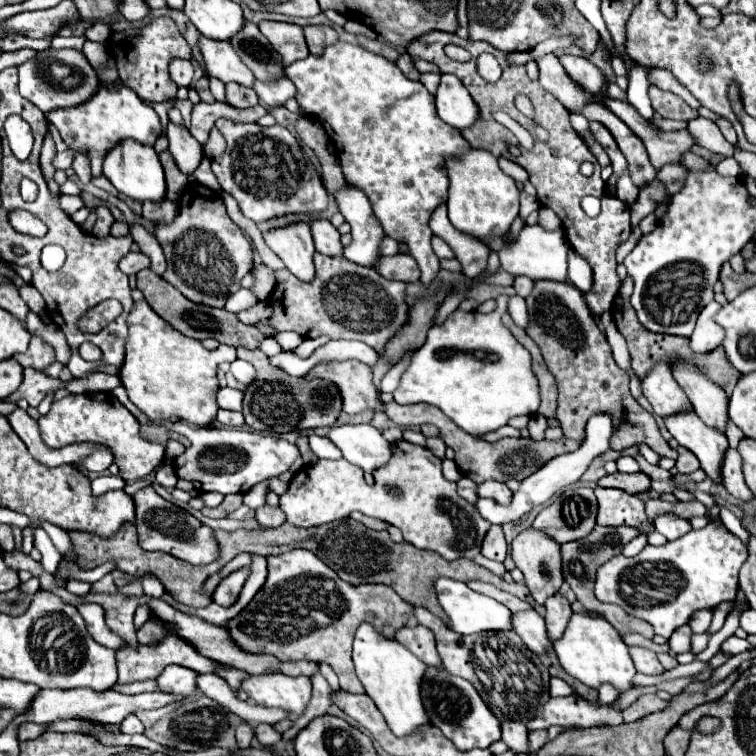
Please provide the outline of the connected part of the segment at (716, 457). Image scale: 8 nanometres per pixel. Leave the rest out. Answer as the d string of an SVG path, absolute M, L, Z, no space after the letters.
M696 411L668 415L664 423L672 437L700 459L700 465L706 471L706 475L712 481L720 483L720 459L724 457L724 449L728 449L726 433L708 427L696 415Z

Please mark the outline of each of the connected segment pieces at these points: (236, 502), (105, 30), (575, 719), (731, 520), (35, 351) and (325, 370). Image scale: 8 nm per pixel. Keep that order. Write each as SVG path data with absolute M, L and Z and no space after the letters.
M226 495L220 507L208 509L208 517L226 517L234 509L238 509L240 505L242 505L242 495Z
M94 23L94 25L86 31L86 39L90 39L90 41L98 41L98 43L104 43L104 41L108 39L110 33L112 33L112 31L110 31L108 25L104 25L104 23Z
M600 685L598 687L598 699L596 701L590 701L586 699L584 695L578 695L578 693L572 693L572 695L566 695L566 697L556 697L556 699L550 699L544 709L542 709L542 715L530 719L526 723L528 729L548 729L552 725L560 725L560 727L598 727L598 725L620 725L622 723L622 711L614 709L614 703L618 701L618 697L622 695L620 689L616 689L614 685Z
M720 507L720 519L722 519L722 523L734 533L734 535L740 535L740 539L742 539L742 543L746 543L748 541L748 537L750 537L750 533L740 525L740 521L736 519L736 515L734 513L730 513L728 509L724 509L724 507Z
M32 335L30 339L30 347L26 353L16 353L14 359L22 365L22 367L36 367L36 369L46 369L50 363L54 363L54 349L52 345L48 345L42 337Z
M346 359L346 361L324 361L314 365L308 375L304 375L304 379L324 379L330 381L338 387L340 397L342 397L342 409L346 413L362 413L366 409L370 411L382 411L382 401L378 399L378 391L372 383L372 369L356 359Z

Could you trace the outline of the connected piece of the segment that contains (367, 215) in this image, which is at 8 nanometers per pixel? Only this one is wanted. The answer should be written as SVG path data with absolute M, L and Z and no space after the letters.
M346 183L342 189L334 191L334 199L346 223L352 227L352 243L344 247L344 257L364 267L374 267L380 257L378 247L384 231L380 231L380 225L376 223L366 193L360 187Z

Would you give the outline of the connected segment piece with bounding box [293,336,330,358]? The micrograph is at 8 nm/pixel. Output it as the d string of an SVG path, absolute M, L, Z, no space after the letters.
M320 336L315 339L305 338L303 342L293 351L300 358L308 358L318 348L330 340L327 336Z

